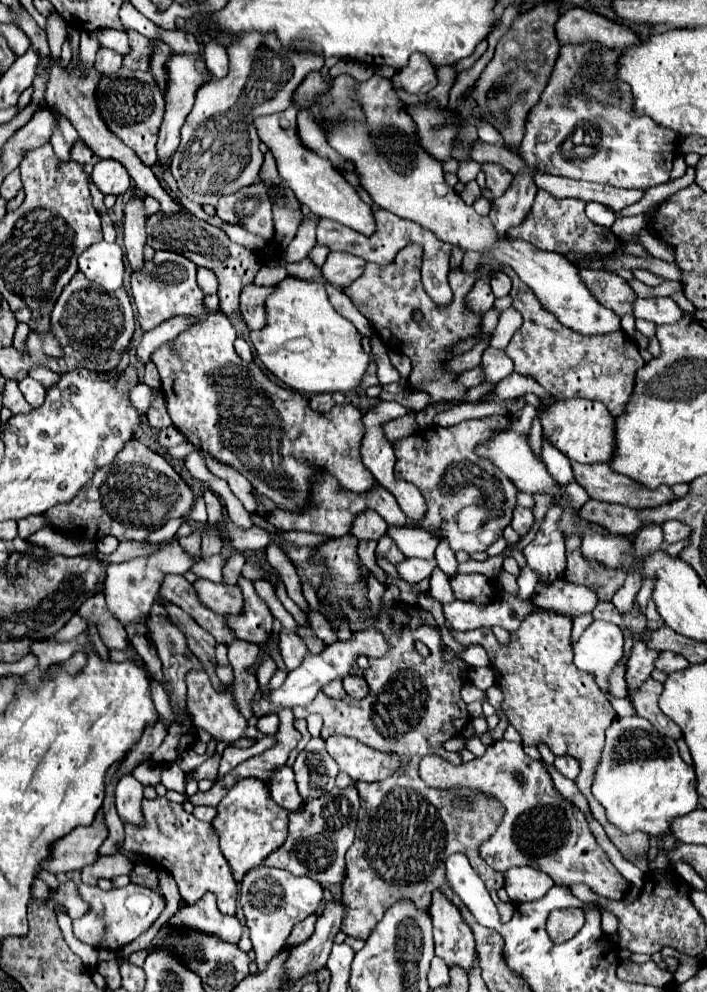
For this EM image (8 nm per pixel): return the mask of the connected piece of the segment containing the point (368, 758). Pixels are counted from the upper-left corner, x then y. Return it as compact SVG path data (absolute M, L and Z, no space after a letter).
M348 736L326 738L326 748L328 754L338 762L340 770L352 780L376 782L388 778L392 772L396 772L396 768L400 768L400 760L396 760L396 756L376 752Z

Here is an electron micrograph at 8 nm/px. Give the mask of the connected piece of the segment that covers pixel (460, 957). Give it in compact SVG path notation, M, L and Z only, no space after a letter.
M436 892L430 908L434 926L436 956L446 962L448 968L462 968L466 974L474 968L474 940L472 930L464 924L458 908Z

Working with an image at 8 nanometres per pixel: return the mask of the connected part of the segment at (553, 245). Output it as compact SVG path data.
M540 190L536 194L534 204L532 204L528 216L524 218L524 222L520 226L510 228L508 236L528 240L536 248L540 248L538 242L548 242L546 248L540 248L540 250L560 250L560 252L576 250L576 252L586 252L586 254L592 254L592 252L608 254L608 252L616 250L620 246L618 238L614 234L610 234L608 238L602 238L602 232L608 232L608 228L592 224L584 212L584 206L586 206L586 202L582 202L578 198L554 198L546 190Z

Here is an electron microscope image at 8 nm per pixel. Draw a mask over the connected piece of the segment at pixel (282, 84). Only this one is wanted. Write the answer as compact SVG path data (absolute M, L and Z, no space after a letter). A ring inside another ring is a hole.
M246 32L240 36L234 36L228 46L230 56L230 74L222 80L212 80L204 84L196 92L196 104L192 112L188 114L182 130L180 130L180 146L172 158L172 176L178 182L178 190L202 204L216 204L220 196L226 192L236 192L252 182L258 180L258 170L262 166L262 152L260 152L260 140L256 136L252 120L256 116L282 112L292 104L292 92L298 88L298 84L304 80L304 76L312 70L322 70L324 56L320 54L320 48L316 44L298 40L282 44L274 32Z

